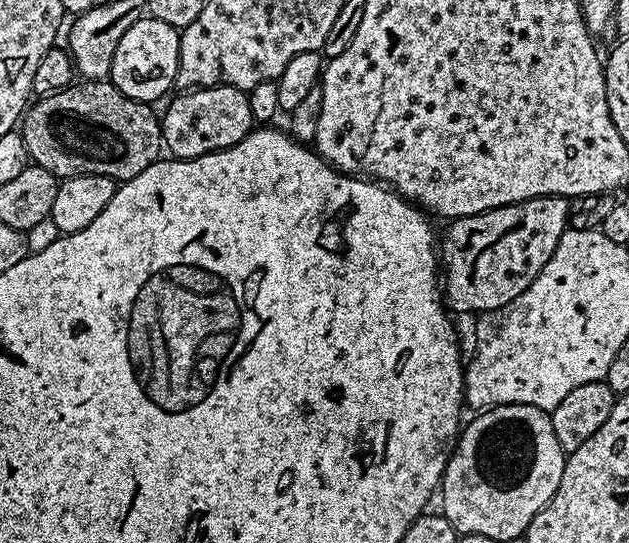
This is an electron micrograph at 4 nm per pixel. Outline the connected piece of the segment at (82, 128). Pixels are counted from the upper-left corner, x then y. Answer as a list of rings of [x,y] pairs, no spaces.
[[[83,80],[78,84],[32,101],[22,115],[21,133],[28,159],[34,165],[53,172],[60,180],[82,174],[104,174],[124,183],[137,176],[137,172],[145,172],[149,164],[160,161],[165,150],[161,118],[151,111],[154,109],[148,103],[125,96],[110,80]]]

